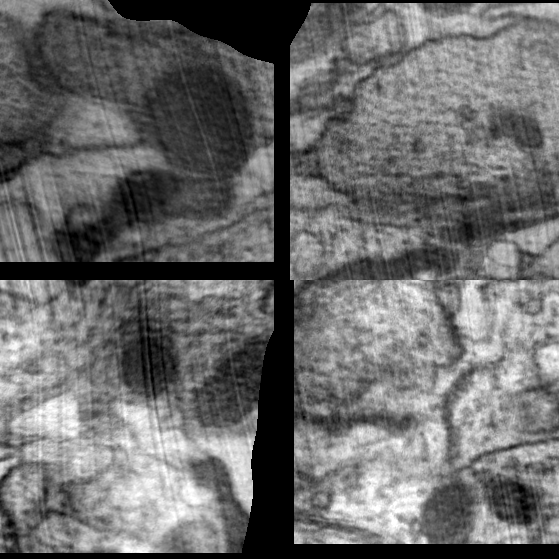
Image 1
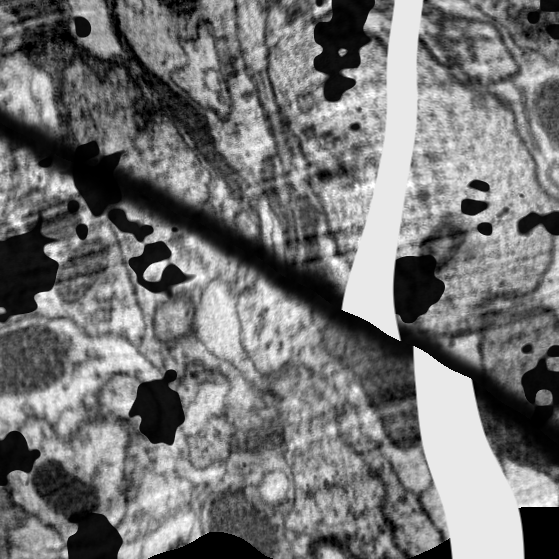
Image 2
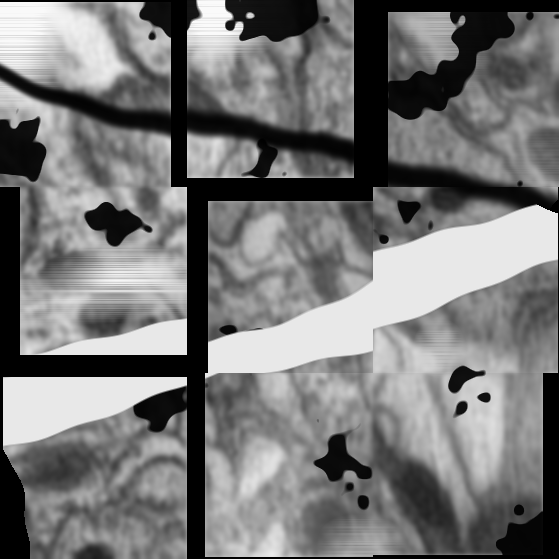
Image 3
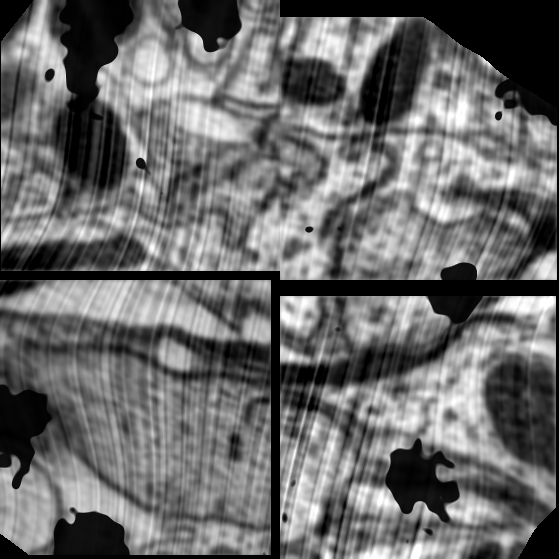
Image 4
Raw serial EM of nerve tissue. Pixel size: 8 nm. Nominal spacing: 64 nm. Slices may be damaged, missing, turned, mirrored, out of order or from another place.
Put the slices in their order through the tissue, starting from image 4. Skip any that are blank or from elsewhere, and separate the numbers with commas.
4, 1, 3, 2

